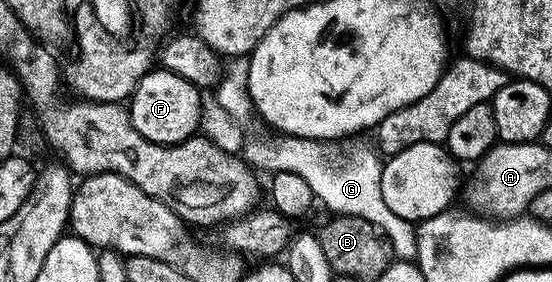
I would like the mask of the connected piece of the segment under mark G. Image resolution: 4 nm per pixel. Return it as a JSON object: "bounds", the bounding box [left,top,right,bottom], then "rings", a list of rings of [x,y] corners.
{"bounds":[242,134,417,262],"rings":[[[258,134],[250,135],[244,142],[242,157],[257,171],[266,170],[268,174],[278,171],[295,172],[306,184],[310,185],[313,197],[320,201],[335,215],[352,215],[374,224],[392,243],[393,255],[403,262],[415,261],[417,256],[417,234],[415,223],[394,214],[382,196],[382,178],[384,166],[375,154],[360,152],[354,155],[350,164],[336,162],[325,152],[325,146],[319,139],[277,135],[276,138],[262,138]]]}

